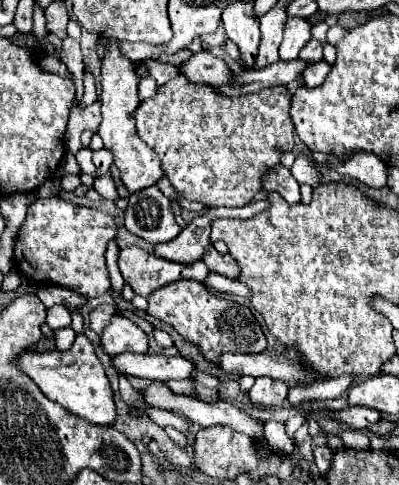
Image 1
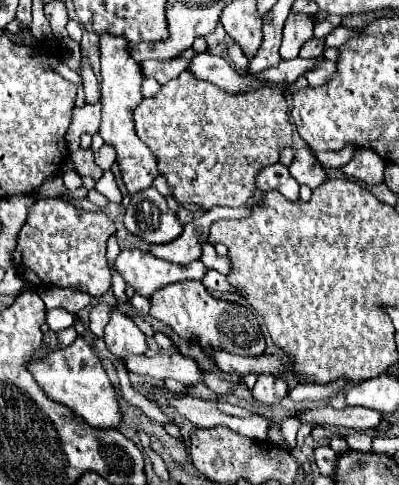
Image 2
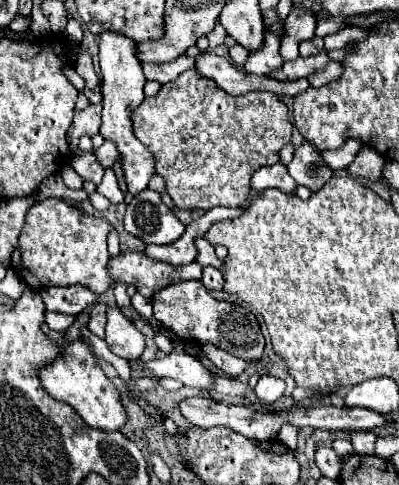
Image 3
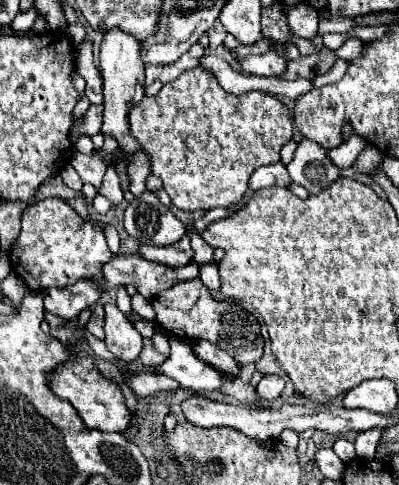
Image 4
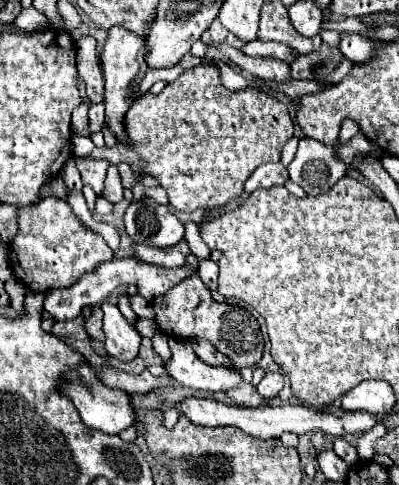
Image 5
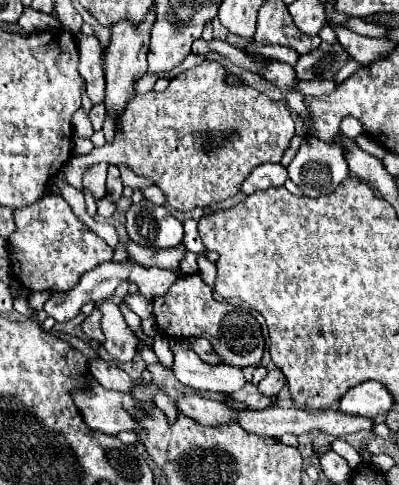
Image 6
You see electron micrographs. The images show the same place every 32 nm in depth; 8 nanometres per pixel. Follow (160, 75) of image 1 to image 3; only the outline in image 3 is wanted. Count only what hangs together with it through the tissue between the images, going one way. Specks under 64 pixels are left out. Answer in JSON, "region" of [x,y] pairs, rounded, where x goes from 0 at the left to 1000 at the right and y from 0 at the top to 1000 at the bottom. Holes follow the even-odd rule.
{"region":[[[451,115],[431,128],[411,128],[411,132],[391,132],[391,128],[361,128],[356,140],[361,140],[361,153],[371,165],[396,165],[401,173],[416,173],[426,165],[436,165],[451,148],[481,140],[486,132],[486,120],[471,120],[471,115]]]}

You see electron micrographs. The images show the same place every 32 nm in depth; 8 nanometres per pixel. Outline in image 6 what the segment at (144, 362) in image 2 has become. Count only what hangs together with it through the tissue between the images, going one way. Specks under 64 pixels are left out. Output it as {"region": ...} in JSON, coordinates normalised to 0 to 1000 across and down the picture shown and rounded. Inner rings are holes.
{"region":[[[436,697],[436,751],[426,759],[441,784],[461,796],[511,808],[586,808],[602,804],[617,784],[591,755],[531,755],[506,746],[491,726],[476,718],[471,701]]]}

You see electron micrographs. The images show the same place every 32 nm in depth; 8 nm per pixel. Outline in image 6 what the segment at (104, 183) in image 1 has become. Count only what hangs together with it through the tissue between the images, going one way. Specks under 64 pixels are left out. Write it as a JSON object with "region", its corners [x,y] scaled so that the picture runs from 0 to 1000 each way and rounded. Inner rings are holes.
{"region":[[[276,342],[271,346],[271,371],[266,371],[266,398],[273,398],[266,404],[278,416],[293,419],[306,406],[311,384],[306,371],[301,371],[301,355],[291,342]]]}

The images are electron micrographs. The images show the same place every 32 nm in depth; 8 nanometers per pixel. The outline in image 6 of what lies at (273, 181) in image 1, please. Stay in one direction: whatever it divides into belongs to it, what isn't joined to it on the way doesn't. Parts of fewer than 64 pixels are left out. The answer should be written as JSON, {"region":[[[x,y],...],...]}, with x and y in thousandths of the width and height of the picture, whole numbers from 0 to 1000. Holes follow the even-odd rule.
{"region":[[[704,336],[652,338],[612,371],[607,400],[632,400],[642,392],[667,392],[667,388],[682,388],[682,384],[707,384],[719,369],[719,346]]]}

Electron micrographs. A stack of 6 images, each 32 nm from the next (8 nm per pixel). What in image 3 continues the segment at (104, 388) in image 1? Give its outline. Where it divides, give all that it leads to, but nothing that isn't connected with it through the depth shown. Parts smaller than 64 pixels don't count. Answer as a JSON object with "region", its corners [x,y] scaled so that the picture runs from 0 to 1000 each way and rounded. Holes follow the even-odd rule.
{"region":[[[195,697],[175,713],[155,718],[155,726],[135,738],[135,746],[105,755],[95,763],[95,779],[110,796],[110,804],[150,829],[165,829],[170,837],[185,841],[195,858],[216,866],[221,878],[251,882],[251,887],[306,887],[316,870],[316,849],[301,833],[301,808],[281,792],[281,784],[266,779],[256,767],[246,738],[226,722],[226,713]]]}

